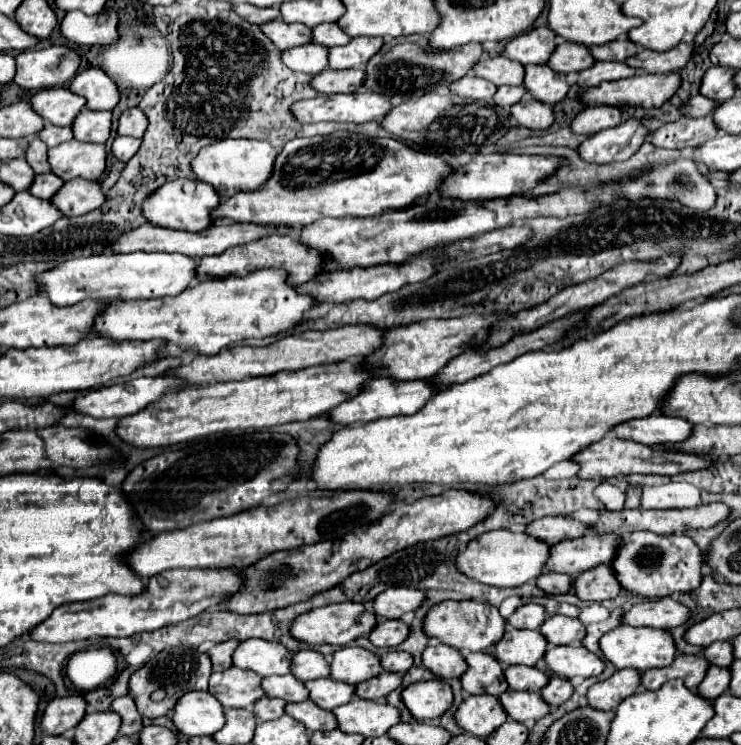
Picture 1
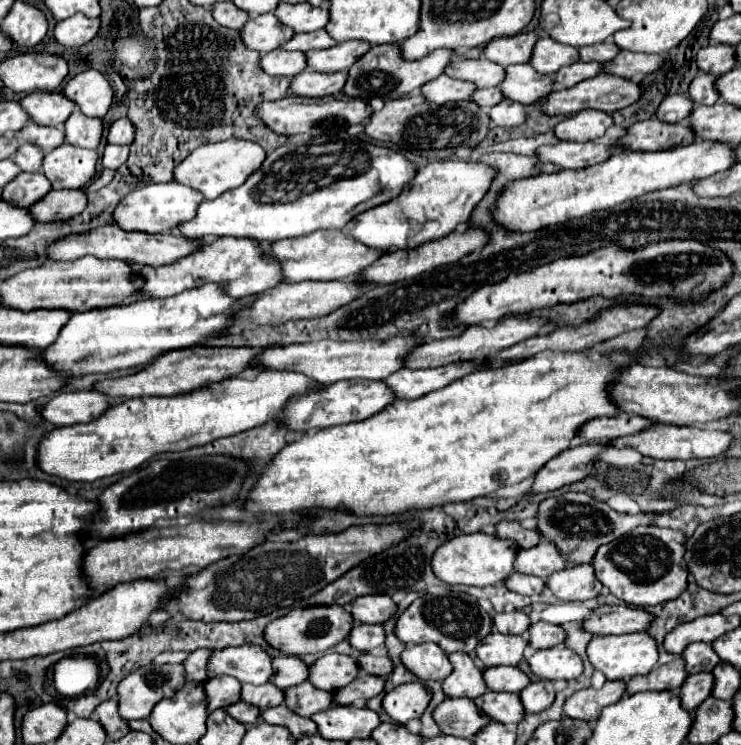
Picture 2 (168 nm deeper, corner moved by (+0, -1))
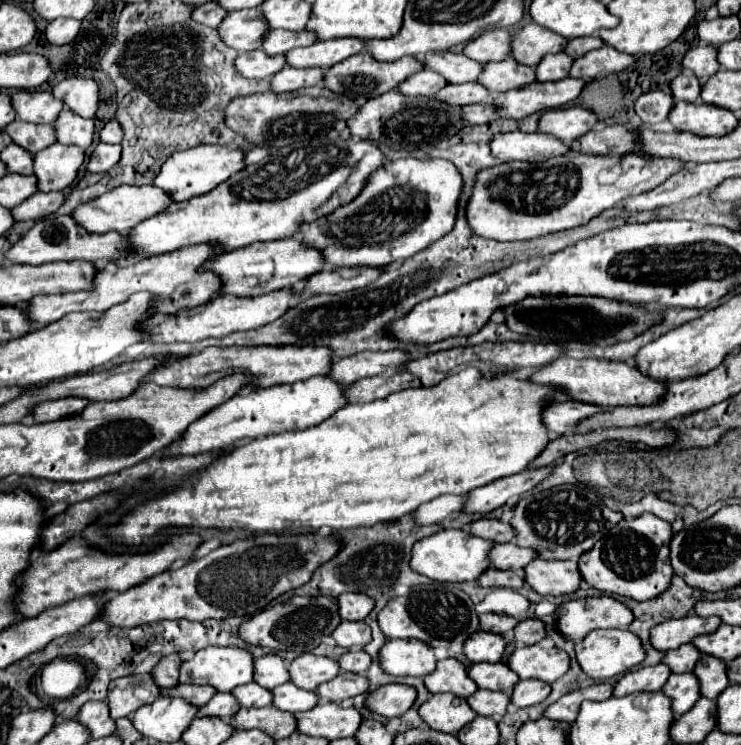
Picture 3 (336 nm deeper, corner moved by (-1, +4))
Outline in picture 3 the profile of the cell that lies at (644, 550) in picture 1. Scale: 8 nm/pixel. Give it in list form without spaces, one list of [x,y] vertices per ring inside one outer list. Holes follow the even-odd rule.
[[[642,514],[634,520],[622,520],[618,526],[614,526],[610,534],[598,540],[596,546],[588,554],[582,554],[582,558],[578,560],[580,574],[590,586],[602,592],[618,594],[618,596],[632,598],[632,600],[656,598],[670,588],[670,582],[674,576],[674,568],[670,564],[670,540],[672,540],[672,524],[654,514]]]

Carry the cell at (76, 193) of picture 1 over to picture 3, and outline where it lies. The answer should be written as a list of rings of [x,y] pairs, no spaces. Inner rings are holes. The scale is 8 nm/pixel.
[[[38,192],[12,210],[16,220],[36,220],[56,212],[64,204],[64,192]]]

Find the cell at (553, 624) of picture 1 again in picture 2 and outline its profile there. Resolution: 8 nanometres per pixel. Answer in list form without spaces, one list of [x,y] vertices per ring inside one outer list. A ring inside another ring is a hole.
[[[539,621],[529,627],[527,641],[533,649],[549,649],[549,647],[561,645],[565,641],[565,631],[559,625]]]

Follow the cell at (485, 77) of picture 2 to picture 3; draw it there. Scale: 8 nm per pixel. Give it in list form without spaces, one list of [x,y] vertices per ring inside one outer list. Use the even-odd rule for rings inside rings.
[[[448,50],[428,52],[422,56],[422,62],[426,64],[426,68],[436,70],[452,84],[476,82],[484,70],[484,66],[480,62],[474,62],[474,60],[466,58],[464,54],[456,54],[456,52],[448,52]]]

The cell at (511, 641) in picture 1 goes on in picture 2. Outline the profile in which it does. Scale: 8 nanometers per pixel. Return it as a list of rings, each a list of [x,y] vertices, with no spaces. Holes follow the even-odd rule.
[[[489,633],[487,639],[481,639],[475,653],[485,667],[517,665],[523,659],[523,651],[527,645],[527,639],[521,635]]]

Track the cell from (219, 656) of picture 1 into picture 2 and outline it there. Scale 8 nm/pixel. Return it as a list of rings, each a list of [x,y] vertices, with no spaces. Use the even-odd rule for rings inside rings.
[[[197,649],[197,651],[193,651],[193,653],[183,661],[187,681],[197,681],[197,683],[203,683],[203,681],[205,681],[209,655],[211,655],[211,651],[207,651],[207,649]]]

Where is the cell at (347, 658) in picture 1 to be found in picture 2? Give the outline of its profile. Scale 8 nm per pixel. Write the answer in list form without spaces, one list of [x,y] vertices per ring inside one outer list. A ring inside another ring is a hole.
[[[327,653],[309,667],[309,683],[323,691],[337,691],[357,677],[357,661],[347,655]]]

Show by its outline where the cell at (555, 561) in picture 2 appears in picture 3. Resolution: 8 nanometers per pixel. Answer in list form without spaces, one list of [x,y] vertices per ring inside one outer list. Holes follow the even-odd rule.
[[[514,542],[508,544],[496,544],[494,550],[490,552],[492,556],[492,566],[502,568],[502,570],[524,570],[532,560],[538,558],[536,550],[530,548],[520,548]]]

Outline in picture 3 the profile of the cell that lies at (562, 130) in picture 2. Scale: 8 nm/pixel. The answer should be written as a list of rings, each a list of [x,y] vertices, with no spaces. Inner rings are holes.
[[[570,106],[544,112],[538,120],[538,132],[552,134],[558,140],[570,144],[572,140],[578,140],[586,132],[590,132],[596,124],[598,116],[592,110],[582,106]]]

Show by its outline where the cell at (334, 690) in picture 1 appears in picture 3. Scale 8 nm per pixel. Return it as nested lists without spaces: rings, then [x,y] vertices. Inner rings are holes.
[[[286,682],[278,688],[274,688],[274,702],[276,708],[286,710],[286,712],[302,712],[302,710],[310,710],[318,704],[318,694],[316,692],[306,692],[298,686],[294,686],[292,682]]]

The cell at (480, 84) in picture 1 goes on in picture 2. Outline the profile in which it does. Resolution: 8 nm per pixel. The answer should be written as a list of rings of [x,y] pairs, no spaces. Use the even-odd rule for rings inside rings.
[[[439,75],[437,79],[433,79],[427,85],[423,85],[421,91],[429,101],[441,105],[441,103],[449,103],[449,101],[471,99],[471,93],[475,91],[475,85],[451,79],[447,75]]]

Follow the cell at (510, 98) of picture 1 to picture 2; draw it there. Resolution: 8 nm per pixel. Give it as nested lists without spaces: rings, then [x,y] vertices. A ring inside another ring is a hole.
[[[489,87],[489,89],[477,89],[477,91],[471,95],[471,99],[473,99],[479,107],[493,107],[493,105],[497,105],[497,103],[503,99],[503,95],[501,95],[501,91],[499,91],[497,87]]]

